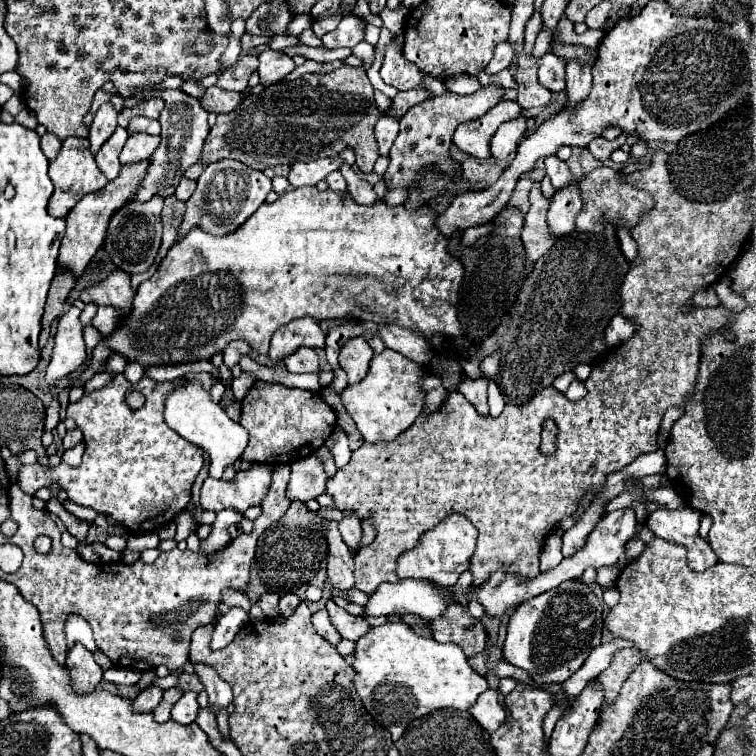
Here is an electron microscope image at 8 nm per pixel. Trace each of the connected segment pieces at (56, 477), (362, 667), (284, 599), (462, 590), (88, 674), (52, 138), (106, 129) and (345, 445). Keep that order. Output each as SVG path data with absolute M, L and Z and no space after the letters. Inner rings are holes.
M117 374L103 388L83 394L79 402L67 408L67 416L75 418L87 442L81 464L77 468L64 461L55 467L44 466L39 461L25 464L19 472L19 488L35 496L39 488L57 484L67 492L71 502L113 516L113 520L123 524L131 534L153 532L169 524L179 512L187 510L193 482L203 466L203 458L193 458L195 446L183 440L163 420L165 392L181 384L181 380L183 378L157 384L143 376L141 382L131 384L123 374ZM131 390L141 390L145 394L145 404L139 410L129 408L125 402Z
M387 622L383 626L371 626L365 636L357 640L355 646L355 662L353 662L355 678L353 686L365 706L365 710L391 732L393 740L399 740L405 732L407 724L415 718L421 718L439 708L457 708L469 710L477 696L489 690L487 680L479 676L467 662L465 654L457 644L437 644L433 638L417 636L407 624L403 622Z
M283 594L279 600L279 618L275 618L275 622L279 622L279 620L283 622L285 616L289 618L299 602L301 602L301 598L297 594Z
M467 570L461 574L457 583L452 587L458 602L465 607L467 607L468 604L466 600L466 592L471 585L472 575L471 572Z
M79 642L69 646L65 668L69 670L73 690L81 694L93 692L97 684L103 680L103 670L93 660L93 654Z
M47 132L45 136L41 136L41 150L43 150L43 154L45 154L49 160L53 160L53 158L57 156L59 148L61 148L61 140L59 140L55 134Z
M107 102L97 110L97 114L91 122L89 142L91 142L91 152L93 154L103 146L103 142L107 142L107 138L115 132L115 128L117 128L117 112L115 112L113 104Z
M335 428L335 436L337 436L337 444L331 454L333 454L337 468L343 468L351 460L351 448L349 448L349 440L345 438L345 432L341 428Z

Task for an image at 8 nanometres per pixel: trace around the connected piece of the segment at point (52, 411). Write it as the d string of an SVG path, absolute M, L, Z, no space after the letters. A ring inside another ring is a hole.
M51 392L51 396L53 396L53 400L51 400L49 408L47 408L47 420L45 420L45 428L49 428L49 430L53 430L57 426L57 422L59 422L59 410L61 410L61 404L59 404L57 396L53 392Z

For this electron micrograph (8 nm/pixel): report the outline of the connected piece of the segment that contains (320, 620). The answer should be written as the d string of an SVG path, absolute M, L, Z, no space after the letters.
M325 610L313 612L311 622L313 622L313 626L315 626L317 634L321 634L321 636L323 636L327 642L331 642L333 646L337 646L337 644L339 644L341 636L339 636L339 632L333 628L333 624L329 622L329 616L327 616L327 612L325 612Z

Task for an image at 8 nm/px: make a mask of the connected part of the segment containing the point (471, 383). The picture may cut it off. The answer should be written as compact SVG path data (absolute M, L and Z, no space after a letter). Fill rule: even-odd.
M465 378L459 386L459 392L477 408L477 412L481 416L489 414L489 404L487 404L487 380L479 378L479 380L469 380Z

